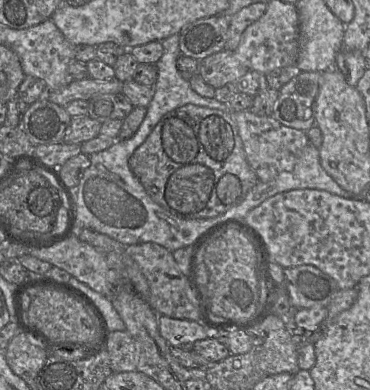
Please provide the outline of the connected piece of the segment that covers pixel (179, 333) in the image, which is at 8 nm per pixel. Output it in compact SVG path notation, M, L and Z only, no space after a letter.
M159 315L158 329L171 347L177 347L184 351L192 351L194 342L208 338L205 325L201 321L174 319Z

